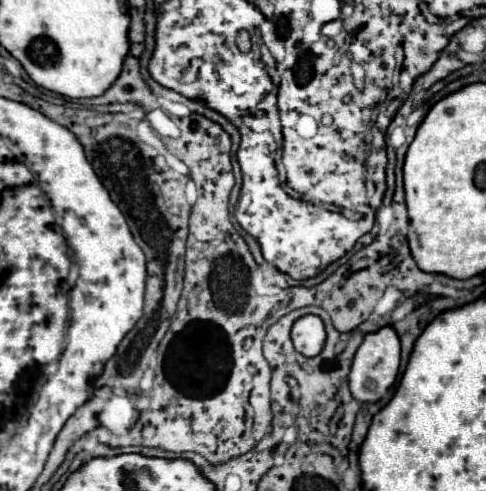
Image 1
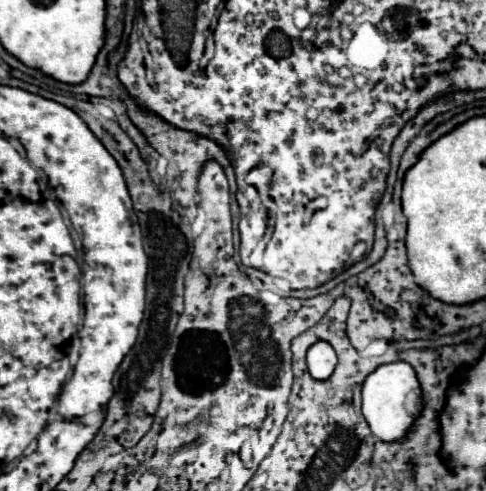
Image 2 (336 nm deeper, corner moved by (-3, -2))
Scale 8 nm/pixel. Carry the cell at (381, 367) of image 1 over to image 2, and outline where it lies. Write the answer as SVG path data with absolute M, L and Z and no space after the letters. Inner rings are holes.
M396 361L380 365L372 375L366 377L362 389L362 413L372 429L372 435L378 441L384 443L404 441L410 429L414 427L414 421L420 415L420 411L422 411L422 389L418 377L414 375L414 369L408 363Z

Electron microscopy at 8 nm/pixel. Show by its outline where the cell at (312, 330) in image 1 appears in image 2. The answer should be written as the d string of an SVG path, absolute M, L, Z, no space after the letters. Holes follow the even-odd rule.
M318 341L318 343L314 343L314 345L308 349L306 361L308 361L308 371L310 371L312 379L316 379L316 381L326 381L326 379L334 373L336 353L334 353L334 349L330 347L330 343Z

